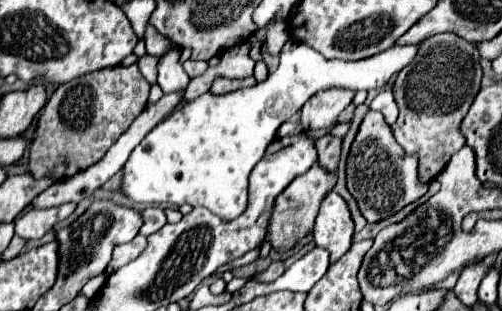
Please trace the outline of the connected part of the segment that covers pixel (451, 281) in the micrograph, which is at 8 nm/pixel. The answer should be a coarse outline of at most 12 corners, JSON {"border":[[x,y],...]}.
{"border":[[457,271],[452,273],[448,279],[424,287],[421,291],[428,291],[434,289],[452,290],[462,272]]}

